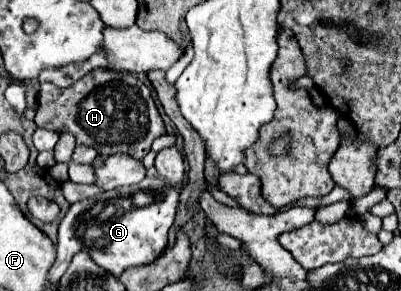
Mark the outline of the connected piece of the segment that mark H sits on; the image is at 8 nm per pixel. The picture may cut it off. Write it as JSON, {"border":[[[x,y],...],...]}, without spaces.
{"border":[[[104,68],[92,70],[66,90],[42,84],[34,122],[40,128],[70,132],[74,134],[76,144],[92,146],[102,156],[128,154],[138,160],[142,160],[150,152],[152,142],[166,132],[150,88],[144,86],[134,74]]]}

